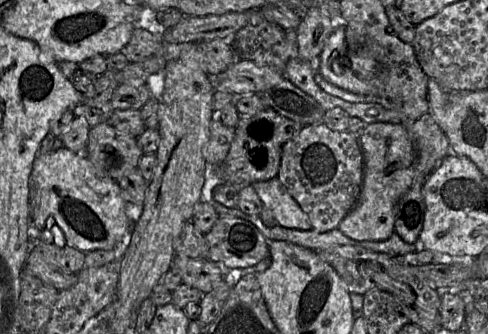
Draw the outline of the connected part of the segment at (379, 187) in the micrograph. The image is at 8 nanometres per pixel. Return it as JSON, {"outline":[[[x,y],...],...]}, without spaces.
{"outline":[[[402,123],[368,124],[358,142],[363,155],[362,187],[357,203],[337,228],[355,241],[384,241],[394,233],[395,208],[399,199],[415,182],[415,146]]]}

